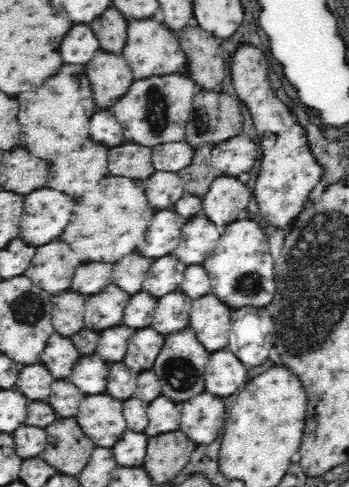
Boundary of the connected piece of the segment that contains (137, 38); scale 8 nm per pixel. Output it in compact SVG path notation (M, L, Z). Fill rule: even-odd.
M136 21L128 27L128 47L124 49L124 57L128 59L136 80L148 79L170 74L186 75L188 60L182 49L179 38L174 37L170 29L160 25L158 21Z

